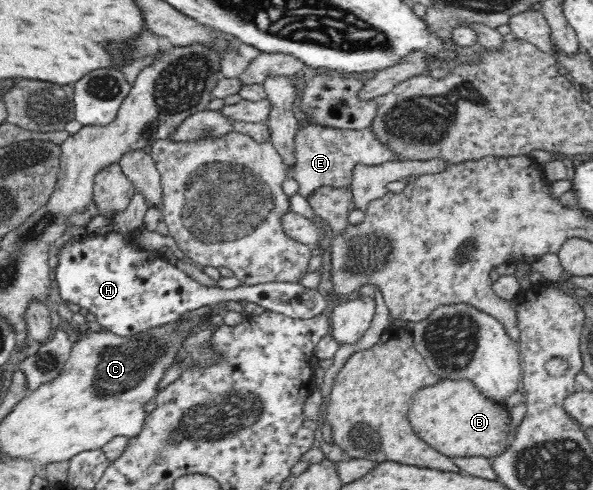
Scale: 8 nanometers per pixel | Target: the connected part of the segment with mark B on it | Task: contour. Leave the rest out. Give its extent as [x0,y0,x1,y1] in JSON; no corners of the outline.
[407,379,509,457]

